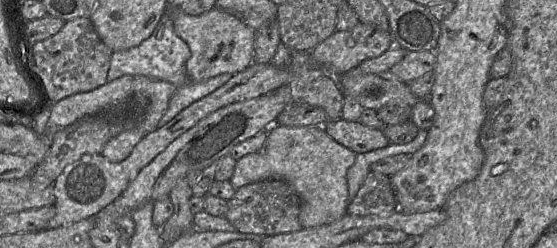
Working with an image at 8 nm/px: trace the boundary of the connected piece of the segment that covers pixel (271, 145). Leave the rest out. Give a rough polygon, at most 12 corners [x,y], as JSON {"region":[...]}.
{"region":[[323,126],[267,130],[236,161],[238,188],[269,179],[300,197],[299,222],[340,220],[356,153]]}

